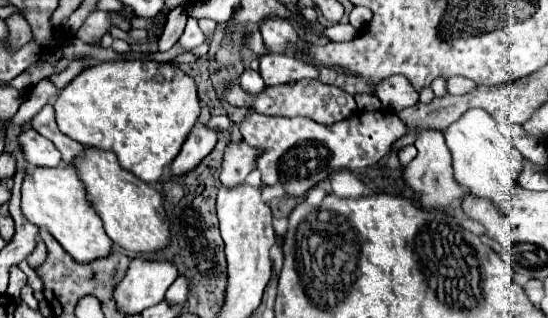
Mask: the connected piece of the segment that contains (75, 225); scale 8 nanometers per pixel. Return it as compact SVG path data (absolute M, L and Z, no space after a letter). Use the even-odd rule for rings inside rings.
M30 167L22 183L22 213L26 215L28 221L38 225L40 229L50 231L50 235L64 247L68 255L72 255L76 263L92 263L92 259L100 259L104 255L110 255L112 251L112 239L104 233L102 219L96 213L96 209L90 205L84 183L78 179L78 173L74 167L52 167L52 169Z

